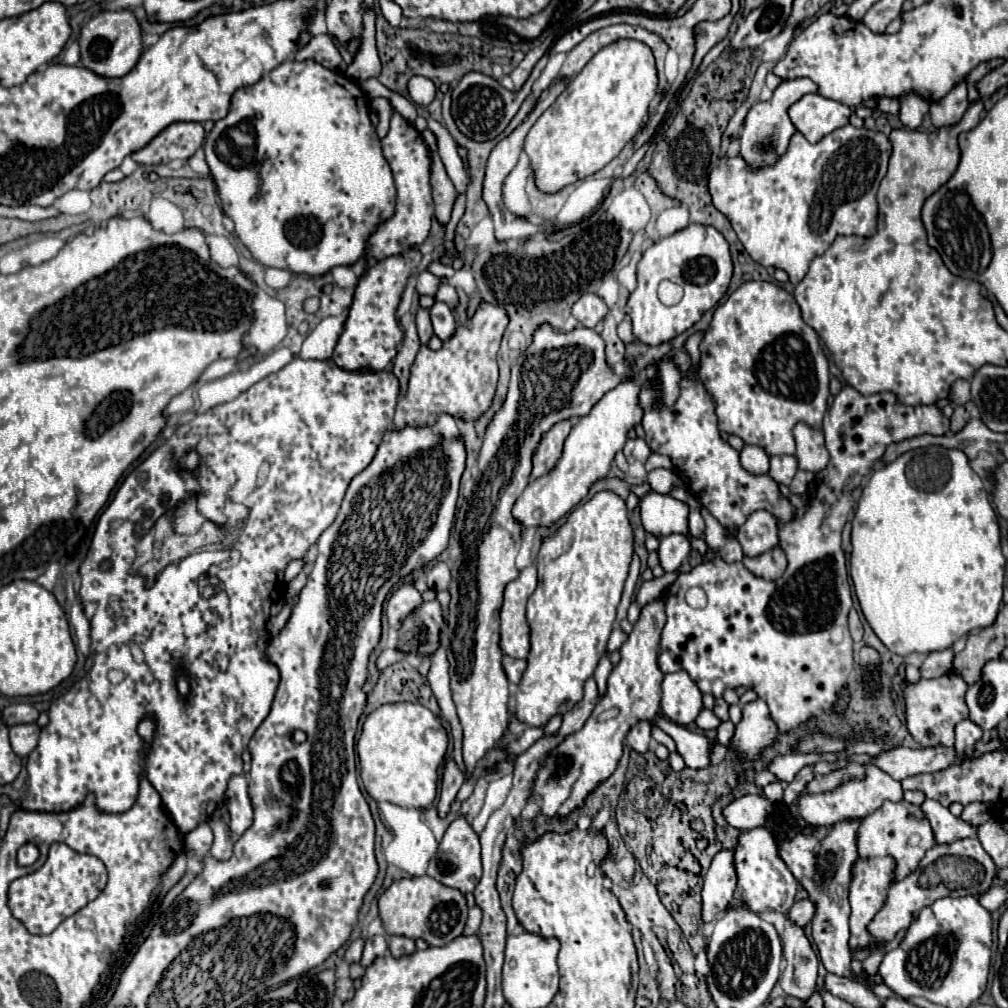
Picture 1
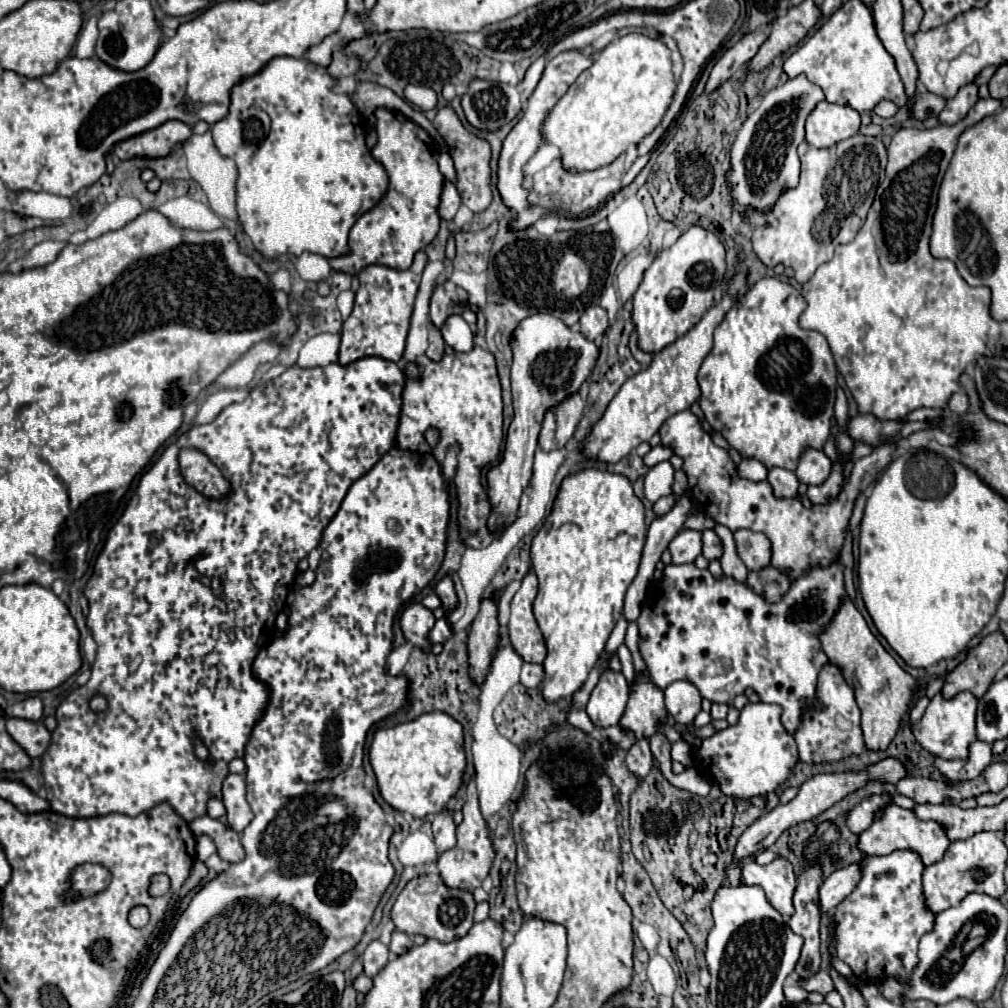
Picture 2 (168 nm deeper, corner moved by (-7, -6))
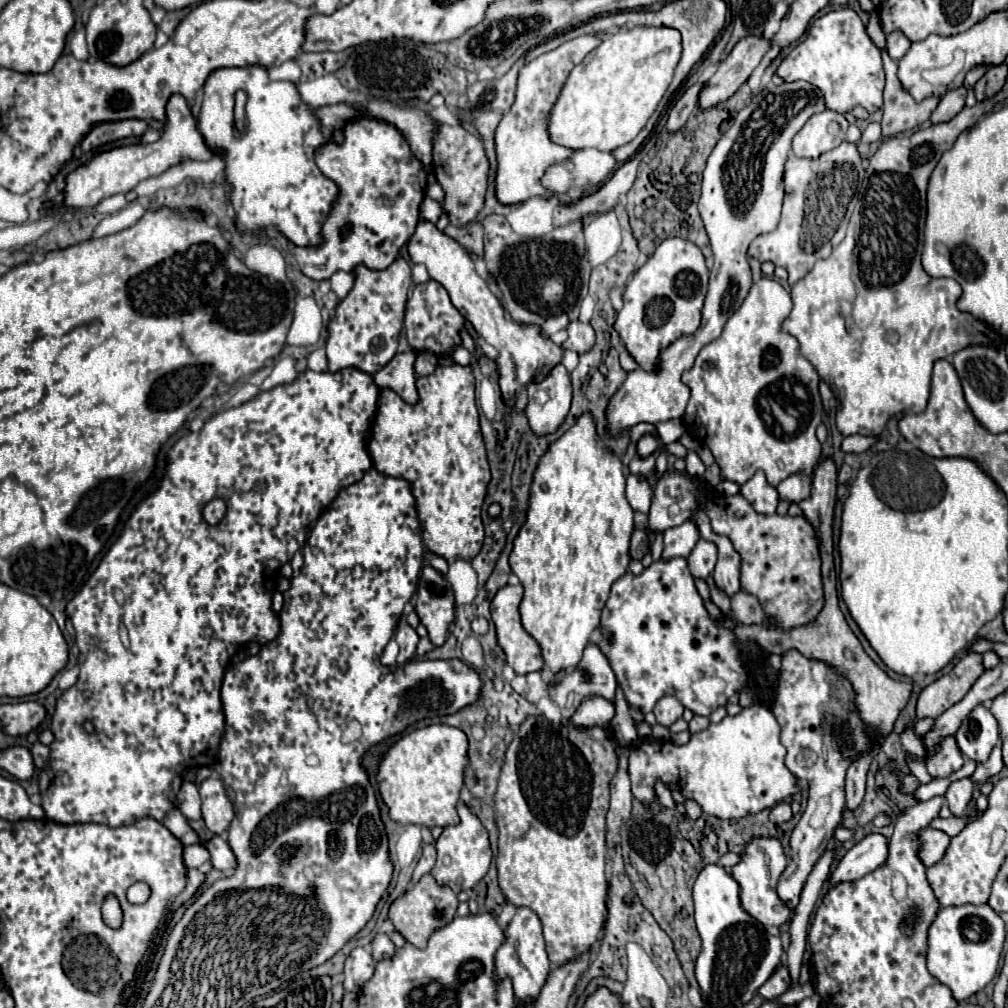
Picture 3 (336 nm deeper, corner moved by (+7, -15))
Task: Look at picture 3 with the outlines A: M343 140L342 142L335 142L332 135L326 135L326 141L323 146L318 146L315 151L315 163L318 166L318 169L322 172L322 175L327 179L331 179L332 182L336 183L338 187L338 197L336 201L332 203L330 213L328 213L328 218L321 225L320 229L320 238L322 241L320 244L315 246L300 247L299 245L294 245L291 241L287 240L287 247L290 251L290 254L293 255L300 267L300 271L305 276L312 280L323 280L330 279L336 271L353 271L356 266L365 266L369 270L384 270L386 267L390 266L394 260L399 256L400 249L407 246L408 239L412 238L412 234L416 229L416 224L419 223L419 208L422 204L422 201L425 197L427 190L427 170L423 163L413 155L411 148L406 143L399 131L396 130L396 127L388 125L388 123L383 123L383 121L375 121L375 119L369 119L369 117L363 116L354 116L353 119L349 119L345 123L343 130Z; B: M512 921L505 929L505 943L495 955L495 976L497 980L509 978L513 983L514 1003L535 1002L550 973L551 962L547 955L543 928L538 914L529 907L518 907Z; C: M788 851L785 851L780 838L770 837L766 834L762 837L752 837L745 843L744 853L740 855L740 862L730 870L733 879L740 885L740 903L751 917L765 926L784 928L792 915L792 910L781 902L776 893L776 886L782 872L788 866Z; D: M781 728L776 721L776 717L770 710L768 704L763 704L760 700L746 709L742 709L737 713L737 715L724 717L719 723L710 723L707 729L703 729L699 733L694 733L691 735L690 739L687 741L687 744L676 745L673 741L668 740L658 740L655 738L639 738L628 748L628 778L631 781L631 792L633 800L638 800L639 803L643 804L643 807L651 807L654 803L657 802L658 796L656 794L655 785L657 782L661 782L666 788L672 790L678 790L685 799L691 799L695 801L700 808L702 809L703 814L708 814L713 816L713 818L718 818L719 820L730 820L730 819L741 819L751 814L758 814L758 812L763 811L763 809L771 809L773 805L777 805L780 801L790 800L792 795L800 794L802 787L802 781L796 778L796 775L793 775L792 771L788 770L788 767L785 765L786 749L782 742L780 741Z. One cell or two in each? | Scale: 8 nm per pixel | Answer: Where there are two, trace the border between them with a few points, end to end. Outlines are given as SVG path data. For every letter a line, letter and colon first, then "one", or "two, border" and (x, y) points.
A: one
B: one
C: one
D: one

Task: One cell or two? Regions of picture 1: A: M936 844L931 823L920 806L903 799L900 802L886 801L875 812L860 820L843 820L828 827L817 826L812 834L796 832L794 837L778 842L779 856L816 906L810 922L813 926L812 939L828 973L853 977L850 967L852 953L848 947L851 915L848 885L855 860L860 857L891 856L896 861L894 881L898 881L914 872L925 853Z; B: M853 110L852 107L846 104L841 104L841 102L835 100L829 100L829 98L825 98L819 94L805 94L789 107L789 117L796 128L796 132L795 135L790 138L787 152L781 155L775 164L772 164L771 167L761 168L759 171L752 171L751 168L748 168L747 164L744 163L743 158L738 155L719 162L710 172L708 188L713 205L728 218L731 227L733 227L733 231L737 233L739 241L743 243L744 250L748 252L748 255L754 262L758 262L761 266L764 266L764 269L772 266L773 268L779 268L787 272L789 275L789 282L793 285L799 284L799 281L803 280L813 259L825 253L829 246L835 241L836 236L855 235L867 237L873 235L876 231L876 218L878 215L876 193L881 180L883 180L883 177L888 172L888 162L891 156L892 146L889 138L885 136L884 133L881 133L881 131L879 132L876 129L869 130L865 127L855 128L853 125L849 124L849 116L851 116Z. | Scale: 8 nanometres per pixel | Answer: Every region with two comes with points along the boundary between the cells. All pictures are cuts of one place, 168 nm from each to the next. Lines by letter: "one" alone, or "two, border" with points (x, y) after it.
A: two, border (860, 820), (855, 832), (855, 846), (859, 857)
B: two, border (848, 123), (837, 127), (814, 143), (796, 131)

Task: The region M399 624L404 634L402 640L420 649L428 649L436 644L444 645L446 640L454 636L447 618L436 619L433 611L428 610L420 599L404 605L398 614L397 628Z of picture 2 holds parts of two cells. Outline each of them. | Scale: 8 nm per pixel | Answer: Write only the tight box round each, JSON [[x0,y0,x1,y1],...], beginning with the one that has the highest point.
[[397,599,436,649],[428,617,453,648]]

